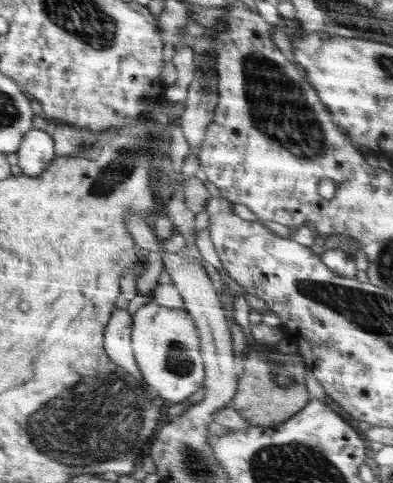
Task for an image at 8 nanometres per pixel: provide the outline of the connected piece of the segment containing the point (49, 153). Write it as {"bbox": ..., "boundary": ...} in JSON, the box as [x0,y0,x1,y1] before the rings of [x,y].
{"bbox":[16,128,57,177],"boundary":[[[34,128],[23,135],[23,141],[16,154],[18,155],[17,165],[25,175],[31,177],[43,174],[49,163],[57,156],[50,134]]]}

